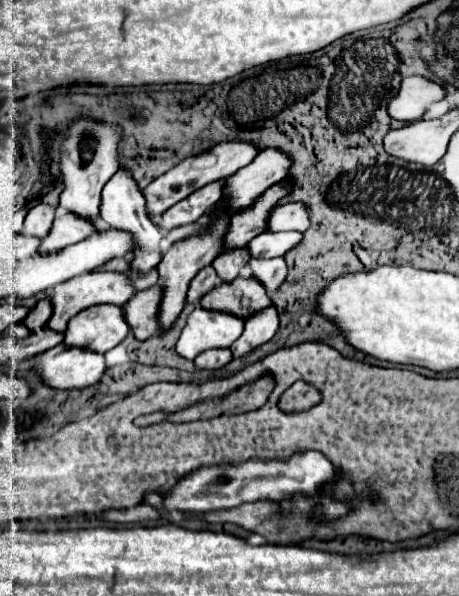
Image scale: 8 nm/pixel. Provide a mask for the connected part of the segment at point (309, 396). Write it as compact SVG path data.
M297 381L293 383L279 399L279 407L283 411L305 411L309 409L309 405L319 403L321 395L315 387L307 385L305 381Z

